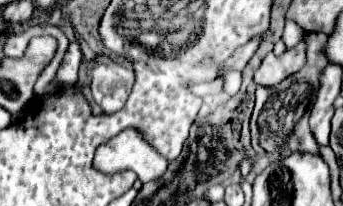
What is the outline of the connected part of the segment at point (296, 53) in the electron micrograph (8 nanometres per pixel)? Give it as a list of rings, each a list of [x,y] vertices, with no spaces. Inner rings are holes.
[[[302,40],[298,46],[288,48],[284,54],[276,56],[270,52],[264,60],[262,66],[254,74],[254,82],[262,86],[274,86],[288,78],[290,74],[298,72],[306,62],[306,42]]]

